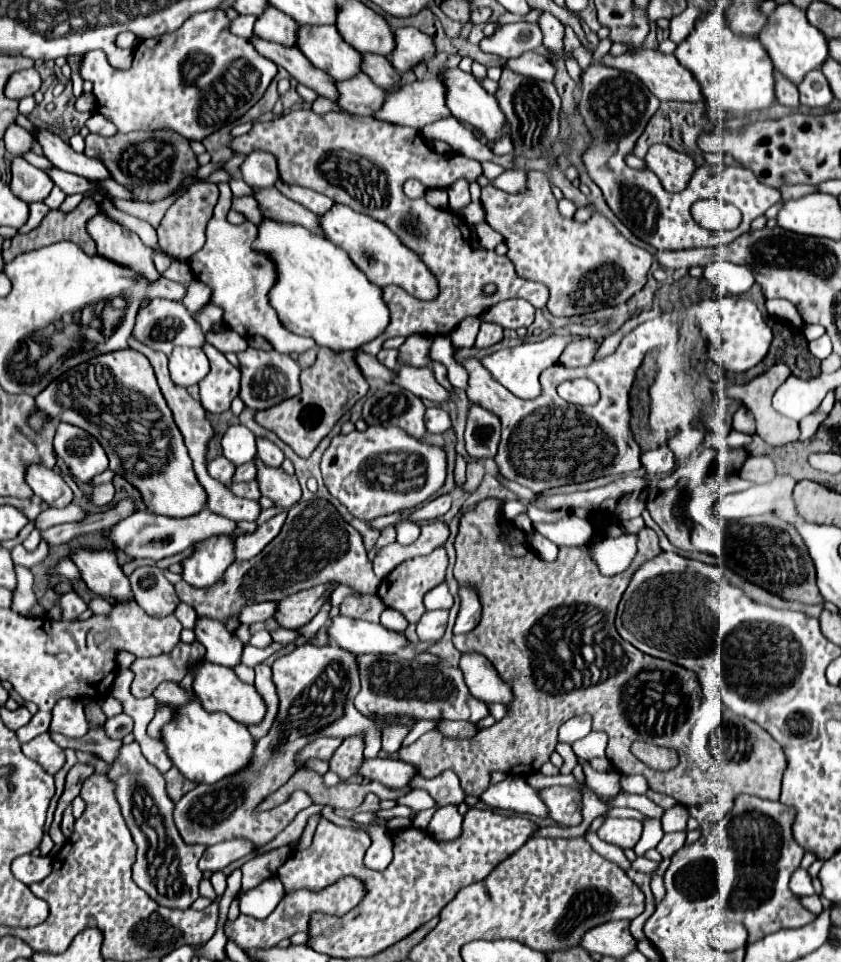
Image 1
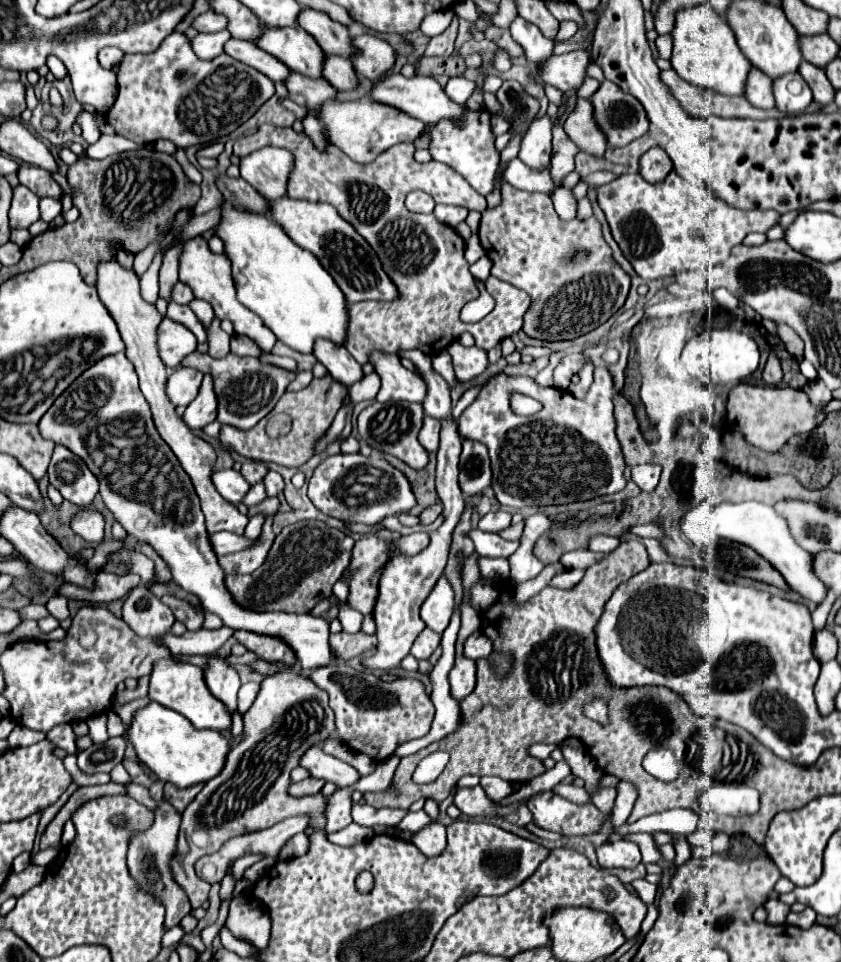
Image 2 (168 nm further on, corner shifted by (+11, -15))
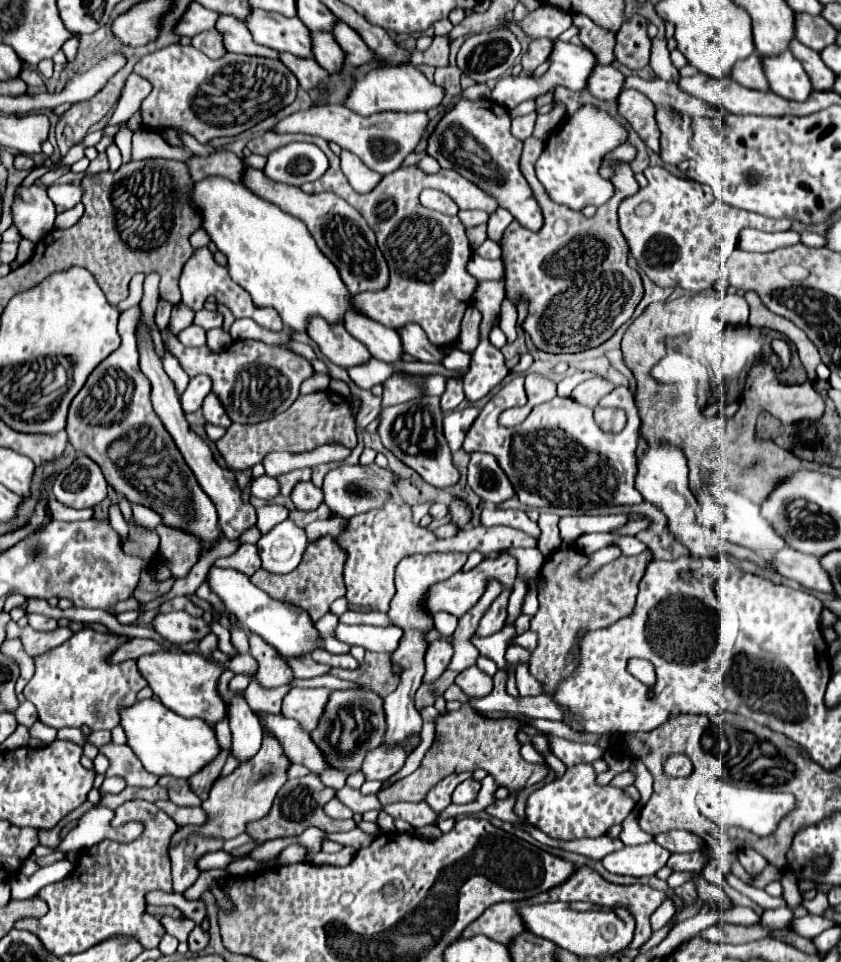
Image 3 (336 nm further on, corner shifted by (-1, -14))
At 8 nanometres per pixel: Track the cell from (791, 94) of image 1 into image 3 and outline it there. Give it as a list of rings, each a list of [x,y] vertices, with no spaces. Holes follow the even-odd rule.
[[[752,53],[750,59],[742,59],[740,63],[736,63],[736,67],[732,67],[732,79],[748,89],[770,91],[768,81],[766,81],[764,71],[762,71],[760,57],[756,53]]]

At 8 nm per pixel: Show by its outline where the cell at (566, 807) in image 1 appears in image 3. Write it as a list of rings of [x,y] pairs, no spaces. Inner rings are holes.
[[[580,763],[568,767],[566,775],[534,791],[526,803],[526,819],[534,827],[542,829],[546,835],[562,841],[584,839],[584,837],[602,837],[612,825],[620,825],[628,813],[634,809],[634,801],[624,789],[612,785],[598,785],[596,771],[592,763]]]

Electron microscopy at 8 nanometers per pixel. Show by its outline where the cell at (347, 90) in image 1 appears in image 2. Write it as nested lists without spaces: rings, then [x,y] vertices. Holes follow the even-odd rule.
[[[292,72],[290,78],[286,80],[286,88],[290,92],[290,100],[304,106],[308,114],[312,110],[318,112],[320,104],[324,104],[328,100],[336,100],[336,90],[324,78],[312,80],[312,78],[306,78],[298,72]]]

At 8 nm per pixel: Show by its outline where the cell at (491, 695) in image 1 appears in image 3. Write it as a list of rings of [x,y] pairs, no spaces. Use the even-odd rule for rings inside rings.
[[[470,667],[456,677],[456,685],[472,697],[484,697],[492,691],[492,677],[482,673],[478,667]]]

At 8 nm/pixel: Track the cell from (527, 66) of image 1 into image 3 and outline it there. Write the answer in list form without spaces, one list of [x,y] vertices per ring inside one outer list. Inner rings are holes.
[[[596,65],[588,79],[588,91],[598,99],[616,101],[620,91],[624,89],[624,79],[626,77],[618,69]]]

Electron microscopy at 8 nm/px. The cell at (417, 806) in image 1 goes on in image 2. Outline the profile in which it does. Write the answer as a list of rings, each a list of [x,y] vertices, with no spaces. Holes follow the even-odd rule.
[[[354,804],[352,818],[362,826],[396,826],[408,810],[392,810],[392,808],[372,808],[368,804]]]

